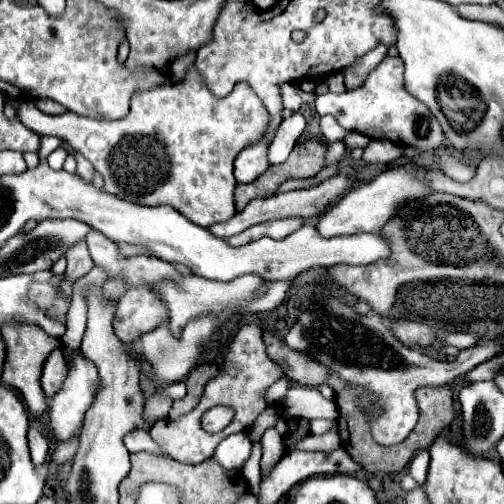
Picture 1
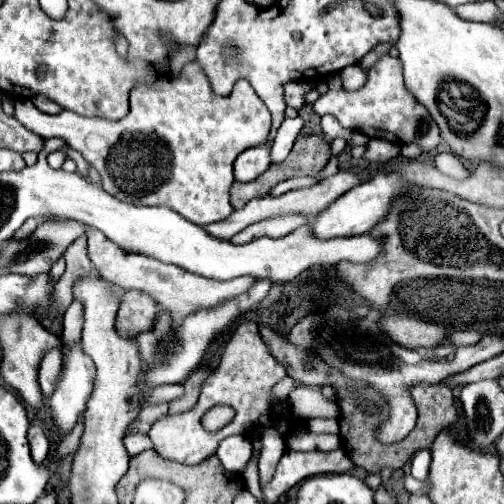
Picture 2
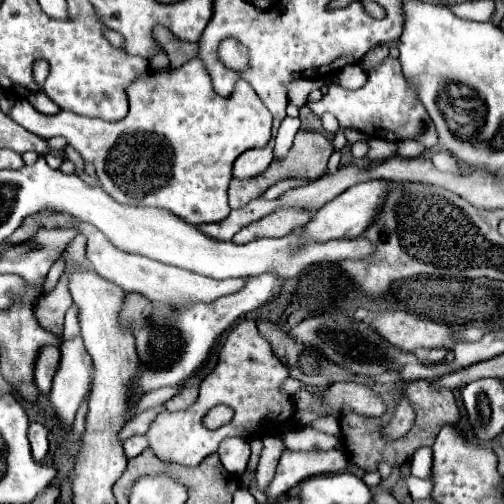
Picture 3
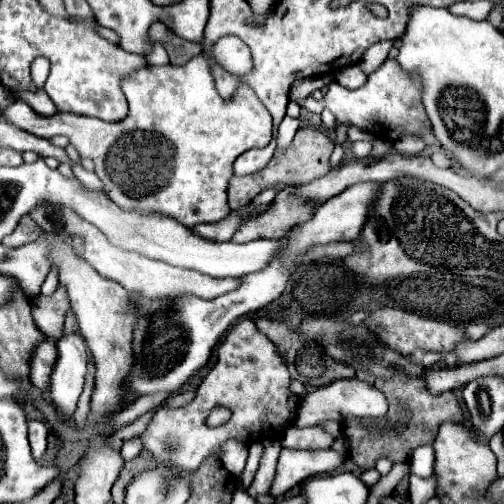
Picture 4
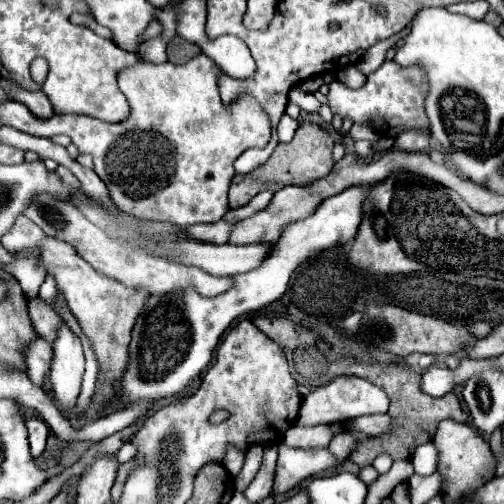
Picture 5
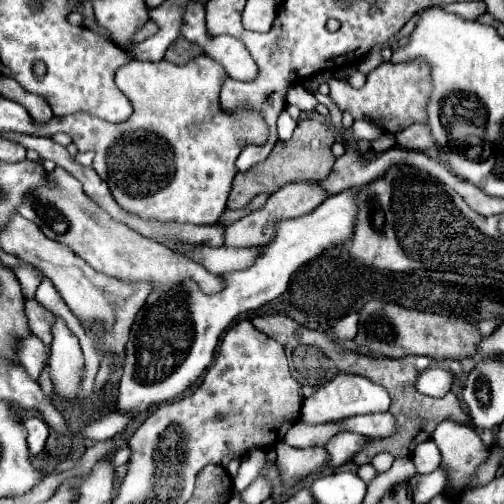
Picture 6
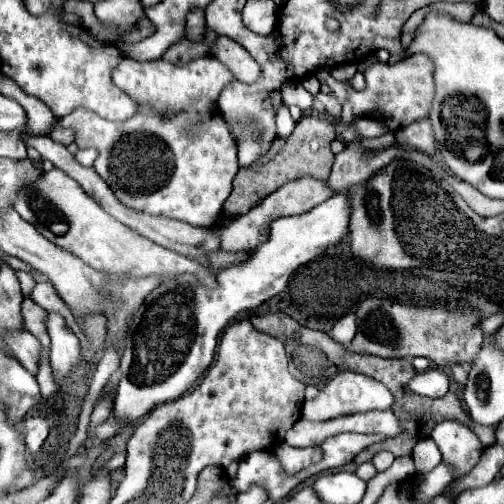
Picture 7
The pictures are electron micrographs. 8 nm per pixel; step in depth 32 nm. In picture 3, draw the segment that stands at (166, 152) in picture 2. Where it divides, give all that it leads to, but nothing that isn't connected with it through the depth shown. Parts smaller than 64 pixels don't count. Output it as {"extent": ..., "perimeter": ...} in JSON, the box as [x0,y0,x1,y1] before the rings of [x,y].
{"extent":[8,58,272,226],"perimeter":[[[192,58],[180,68],[160,68],[140,74],[126,88],[129,112],[118,122],[106,122],[64,110],[54,116],[46,116],[36,112],[24,98],[16,100],[8,116],[40,138],[48,140],[52,136],[64,136],[84,160],[94,164],[104,192],[124,206],[162,208],[194,226],[224,220],[230,214],[226,190],[232,178],[234,160],[242,152],[250,148],[264,148],[270,142],[272,118],[268,108],[246,82],[238,82],[230,98],[218,96],[200,58]]]}

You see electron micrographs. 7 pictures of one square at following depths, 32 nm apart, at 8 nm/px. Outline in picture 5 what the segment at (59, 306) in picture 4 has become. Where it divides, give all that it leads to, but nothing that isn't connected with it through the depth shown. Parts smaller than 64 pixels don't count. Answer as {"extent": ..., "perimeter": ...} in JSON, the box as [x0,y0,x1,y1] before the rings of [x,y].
{"extent":[28,298,62,342],"perimeter":[[[34,298],[34,300],[28,300],[28,314],[32,320],[34,332],[46,342],[52,342],[52,336],[56,336],[56,324],[60,324],[62,320],[52,310],[52,306],[44,304],[40,298]]]}

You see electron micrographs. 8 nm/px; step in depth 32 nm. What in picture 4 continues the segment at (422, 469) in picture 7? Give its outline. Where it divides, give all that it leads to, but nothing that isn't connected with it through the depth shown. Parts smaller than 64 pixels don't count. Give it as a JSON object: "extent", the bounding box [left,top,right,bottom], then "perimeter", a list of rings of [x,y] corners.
{"extent":[410,444,434,478],"perimeter":[[[428,444],[428,446],[418,446],[410,458],[410,464],[412,464],[412,474],[416,476],[422,476],[422,478],[428,478],[434,474],[434,448]]]}

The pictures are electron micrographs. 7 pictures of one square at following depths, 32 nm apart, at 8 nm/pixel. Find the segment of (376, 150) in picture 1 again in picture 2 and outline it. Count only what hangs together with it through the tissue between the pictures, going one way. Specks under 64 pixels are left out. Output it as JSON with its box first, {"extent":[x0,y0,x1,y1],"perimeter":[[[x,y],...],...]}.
{"extent":[364,138,400,164],"perimeter":[[[372,138],[364,154],[368,162],[376,162],[376,164],[382,164],[384,160],[392,160],[392,156],[400,156],[400,146],[388,140],[380,140],[380,138]]]}

